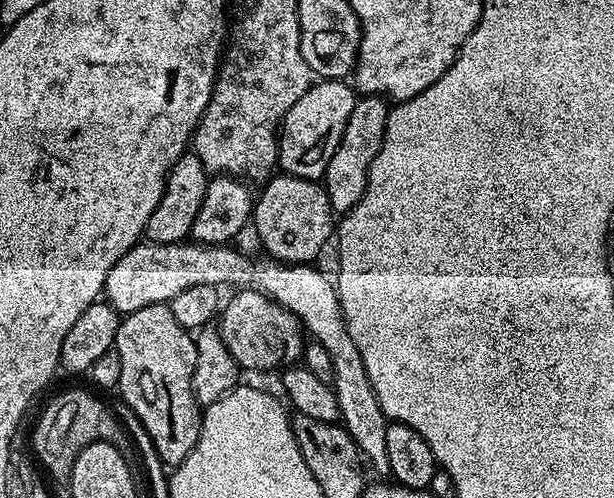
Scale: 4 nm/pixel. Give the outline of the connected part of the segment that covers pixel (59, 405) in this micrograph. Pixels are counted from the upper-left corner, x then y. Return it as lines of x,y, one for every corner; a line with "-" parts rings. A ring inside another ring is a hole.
67,387
63,390
67,397
56,392
55,395
59,401
52,396
46,402
47,406
44,407
43,414
40,415
39,422
35,425
31,445
35,448
34,460
42,466
45,473
45,468
47,468
46,476
56,477
57,480
66,482
73,471
73,463
77,455
85,447
89,447
89,443
107,441
110,445
123,447
128,444
128,440
123,426
119,424
118,417
114,413
107,417
107,413
112,409
108,402
103,402
101,398
94,397
93,394
86,393
83,389

